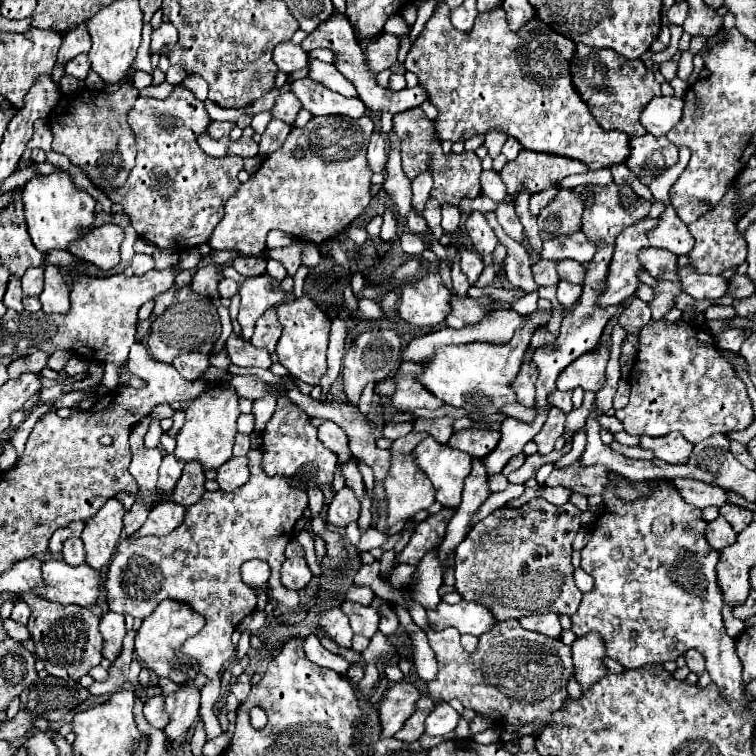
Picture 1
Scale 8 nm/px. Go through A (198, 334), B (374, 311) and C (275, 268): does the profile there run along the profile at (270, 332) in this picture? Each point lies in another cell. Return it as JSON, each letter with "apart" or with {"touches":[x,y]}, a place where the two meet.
{"A":"apart","B":"apart","C":"apart"}

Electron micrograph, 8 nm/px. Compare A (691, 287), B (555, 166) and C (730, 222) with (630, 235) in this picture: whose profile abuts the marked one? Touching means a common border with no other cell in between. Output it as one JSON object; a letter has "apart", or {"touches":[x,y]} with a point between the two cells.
{"A":"apart","B":"apart","C":"apart"}

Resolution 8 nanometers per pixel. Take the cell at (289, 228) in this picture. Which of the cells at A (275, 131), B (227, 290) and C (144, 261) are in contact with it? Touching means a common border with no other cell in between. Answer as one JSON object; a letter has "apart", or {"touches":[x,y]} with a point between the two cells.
{"A":{"touches":[280,146]},"B":"apart","C":"apart"}

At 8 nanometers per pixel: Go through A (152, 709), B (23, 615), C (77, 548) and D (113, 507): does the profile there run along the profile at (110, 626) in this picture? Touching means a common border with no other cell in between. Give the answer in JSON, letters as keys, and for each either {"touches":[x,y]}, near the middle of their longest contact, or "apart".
{"A":"apart","B":"apart","C":"apart","D":"apart"}

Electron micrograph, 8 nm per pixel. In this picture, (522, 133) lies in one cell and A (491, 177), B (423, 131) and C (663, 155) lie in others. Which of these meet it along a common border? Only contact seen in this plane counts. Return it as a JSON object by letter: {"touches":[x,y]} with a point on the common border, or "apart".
{"A":"apart","B":{"touches":[435,132]},"C":{"touches":[630,150]}}

